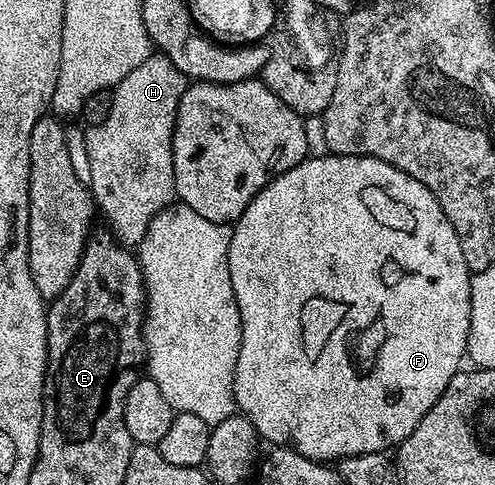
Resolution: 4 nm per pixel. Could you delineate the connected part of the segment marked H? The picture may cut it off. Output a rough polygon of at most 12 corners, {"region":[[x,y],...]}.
{"region":[[163,55],[84,132],[90,193],[121,246],[175,198],[187,76]]}

